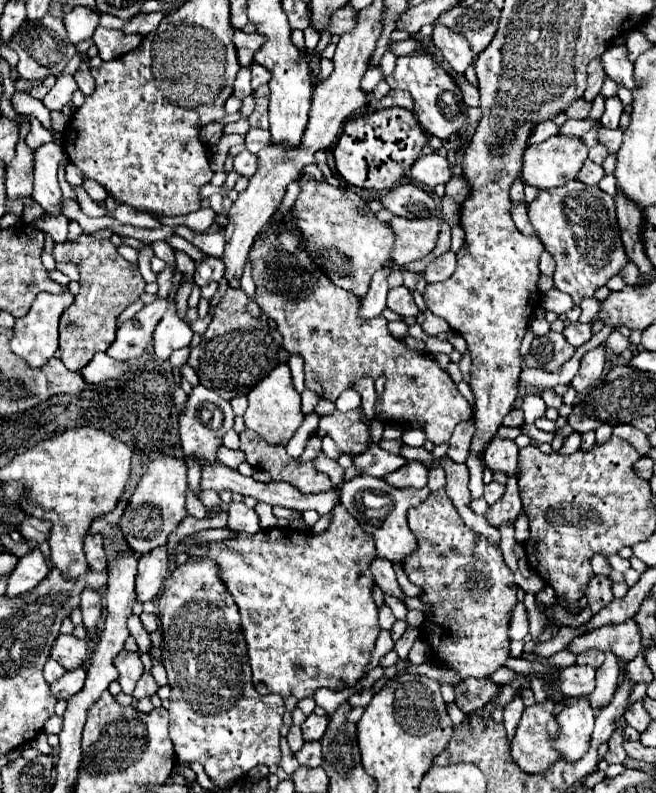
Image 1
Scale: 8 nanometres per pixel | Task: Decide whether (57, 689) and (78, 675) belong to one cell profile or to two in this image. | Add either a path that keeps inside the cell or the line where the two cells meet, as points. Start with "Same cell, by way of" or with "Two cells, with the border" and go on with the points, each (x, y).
Same cell, by way of (67, 683)

